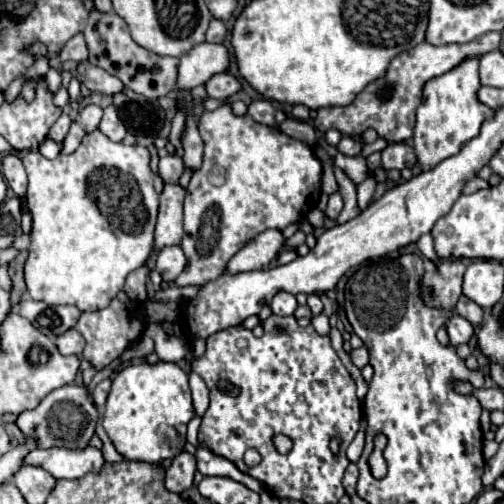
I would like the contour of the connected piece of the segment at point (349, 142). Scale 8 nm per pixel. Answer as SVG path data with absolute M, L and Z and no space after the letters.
M342 136L340 144L336 148L346 156L358 156L362 152L362 142L358 142L358 140L350 138L350 136Z

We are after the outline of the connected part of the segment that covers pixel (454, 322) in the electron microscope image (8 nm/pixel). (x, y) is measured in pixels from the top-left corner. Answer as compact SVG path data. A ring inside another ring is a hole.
M454 312L454 314L450 316L450 322L448 322L448 336L450 336L450 342L452 342L454 346L464 344L464 342L470 340L472 334L474 334L474 326L472 326L466 318L462 318L462 316L458 316L458 314Z

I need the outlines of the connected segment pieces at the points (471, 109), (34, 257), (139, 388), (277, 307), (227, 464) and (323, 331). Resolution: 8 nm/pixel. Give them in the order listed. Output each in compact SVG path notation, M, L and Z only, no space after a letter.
M478 58L464 60L460 66L438 78L432 78L424 86L424 100L416 110L416 128L412 138L412 148L420 170L432 170L442 160L458 154L468 140L478 136L482 122L494 118L494 110L478 102L478 88Z
M100 130L88 132L72 154L58 154L54 160L44 158L38 150L24 152L24 168L28 172L26 206L34 220L24 266L30 298L48 304L72 304L82 312L102 310L124 288L126 276L148 262L158 214L158 192L154 190L148 162L148 148L112 142Z
M138 362L116 372L106 400L102 426L124 458L154 464L182 452L186 444L186 426L192 418L194 406L188 374L174 362Z
M278 292L278 294L272 298L270 308L272 308L272 312L278 314L278 316L290 316L290 314L294 314L294 310L298 308L298 302L296 302L296 296L294 296L294 294Z
M196 446L194 458L196 458L196 462L198 462L200 474L204 474L204 476L226 476L226 478L232 478L232 480L248 486L250 490L254 490L254 492L258 492L258 494L264 490L264 486L262 486L260 482L256 482L256 478L252 478L250 474L240 472L234 462L230 462L230 460L224 458L224 456L214 454L214 452L208 450L206 446Z
M320 313L317 316L313 316L311 320L312 326L315 328L316 332L320 335L328 336L330 334L330 323L329 317Z

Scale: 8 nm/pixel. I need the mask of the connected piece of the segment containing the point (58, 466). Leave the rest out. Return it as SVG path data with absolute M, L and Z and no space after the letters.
M88 446L84 450L68 448L50 448L50 450L30 450L24 458L24 464L46 468L54 478L76 480L84 474L98 474L104 466L104 456L98 448Z

